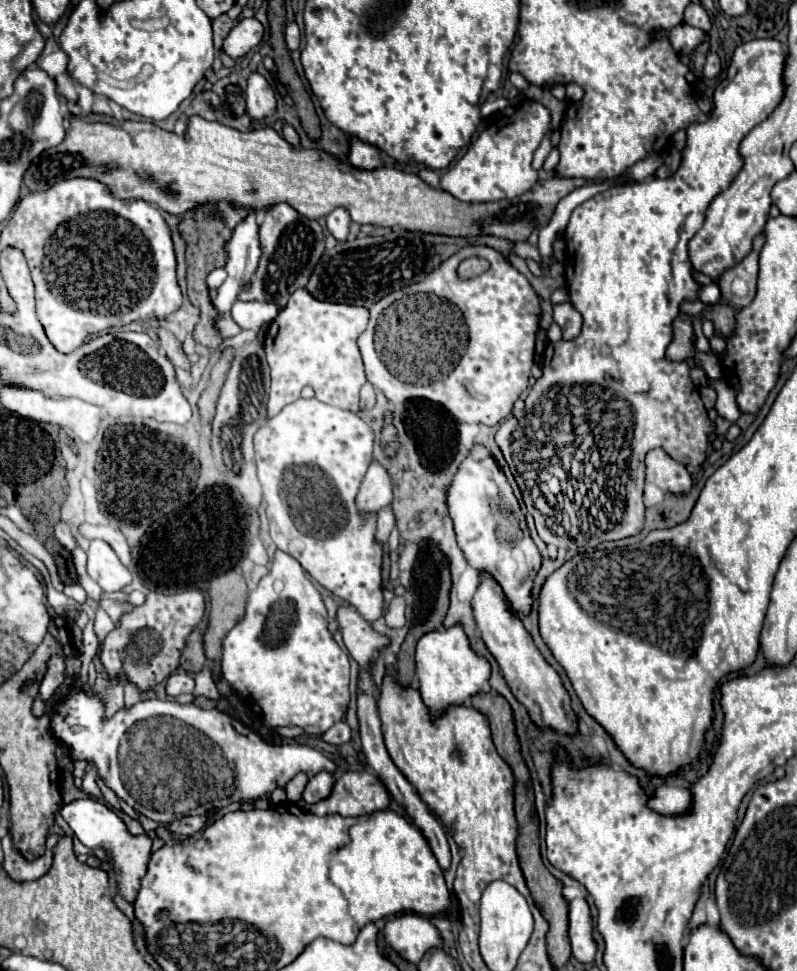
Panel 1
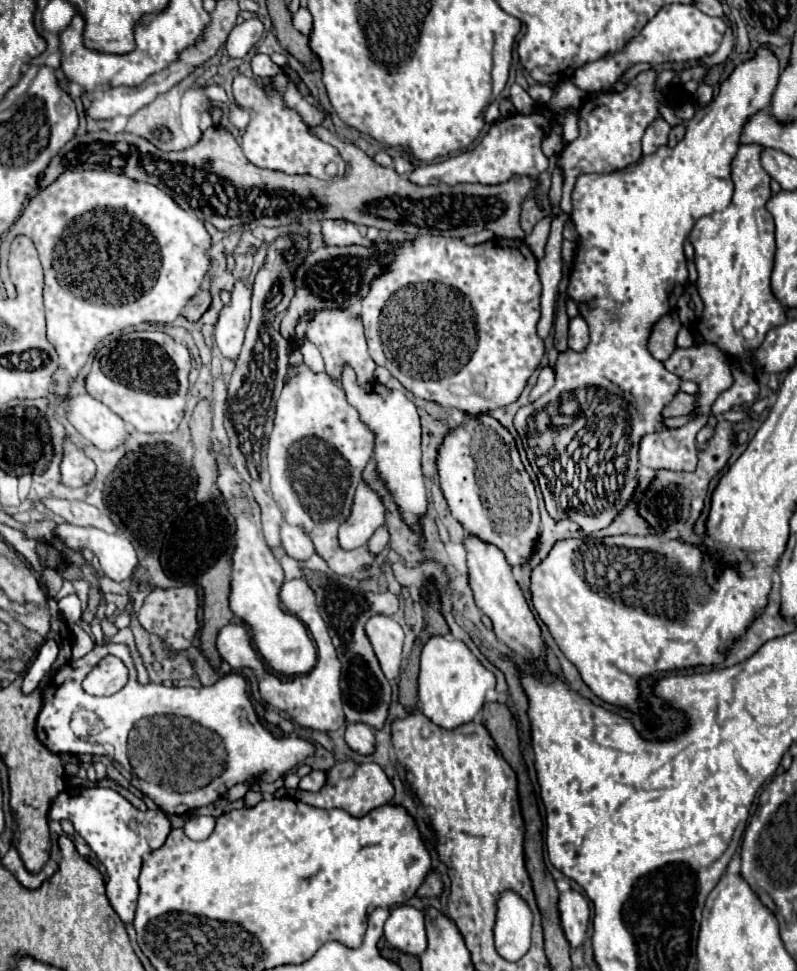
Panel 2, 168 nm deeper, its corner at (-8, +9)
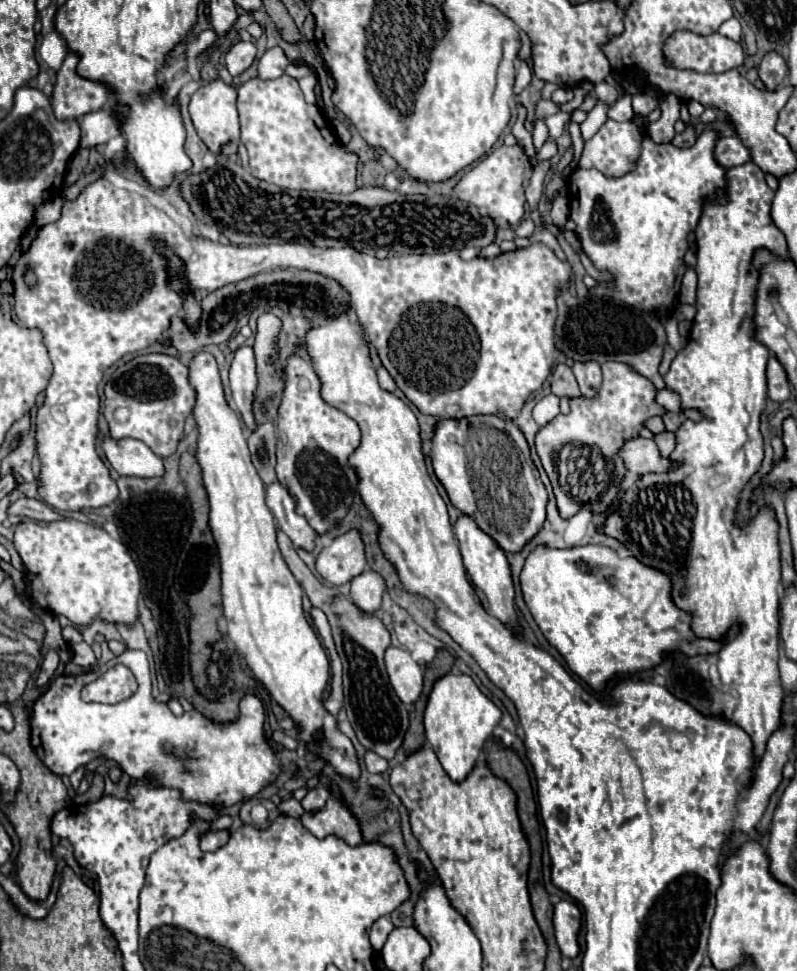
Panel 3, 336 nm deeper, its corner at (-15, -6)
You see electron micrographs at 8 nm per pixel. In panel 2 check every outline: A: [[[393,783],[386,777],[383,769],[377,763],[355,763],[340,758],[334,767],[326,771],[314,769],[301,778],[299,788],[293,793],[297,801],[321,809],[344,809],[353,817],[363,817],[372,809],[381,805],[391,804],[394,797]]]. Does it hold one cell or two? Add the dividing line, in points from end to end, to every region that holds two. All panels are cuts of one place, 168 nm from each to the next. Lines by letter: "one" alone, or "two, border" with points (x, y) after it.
A: two, border (327, 772), (322, 788), (314, 791), (299, 788)

